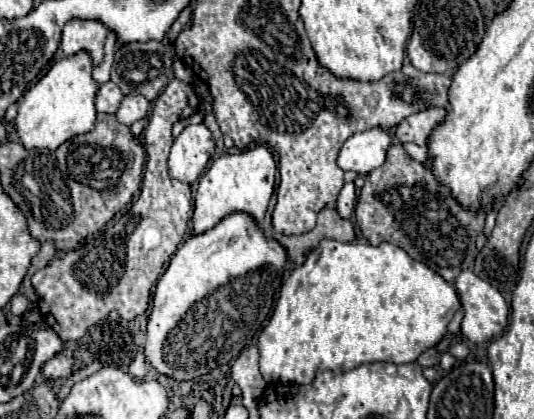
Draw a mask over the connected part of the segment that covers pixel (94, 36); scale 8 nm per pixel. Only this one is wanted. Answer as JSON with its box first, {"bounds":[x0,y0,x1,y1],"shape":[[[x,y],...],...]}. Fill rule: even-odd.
{"bounds":[62,20,108,66],"shape":[[[70,20],[62,30],[62,52],[74,56],[78,52],[88,52],[94,66],[100,66],[104,60],[104,42],[108,30],[102,22],[94,20]]]}

